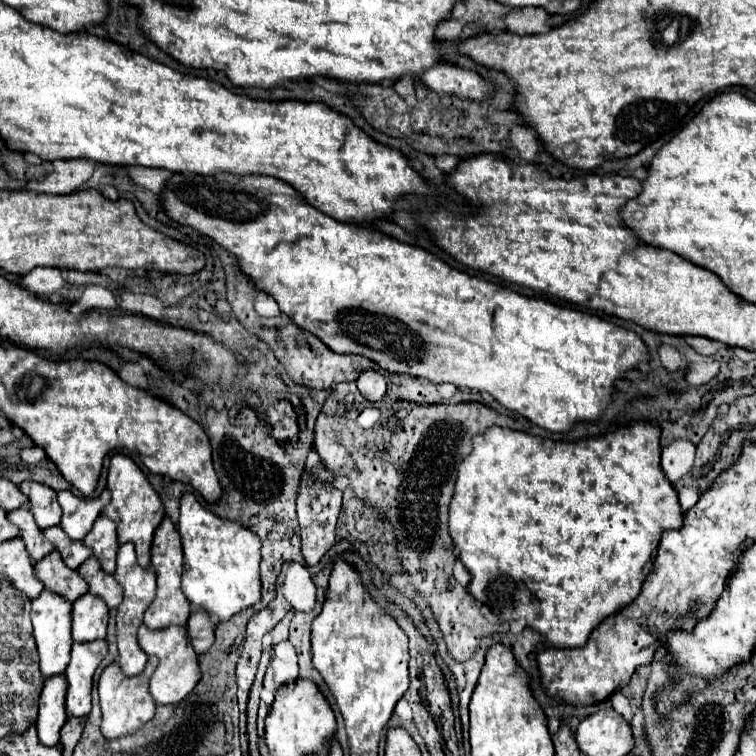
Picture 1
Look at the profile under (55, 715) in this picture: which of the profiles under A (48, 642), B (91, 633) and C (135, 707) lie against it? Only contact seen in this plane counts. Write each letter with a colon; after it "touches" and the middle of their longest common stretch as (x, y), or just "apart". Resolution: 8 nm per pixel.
A: touches (54, 675)
B: apart
C: apart

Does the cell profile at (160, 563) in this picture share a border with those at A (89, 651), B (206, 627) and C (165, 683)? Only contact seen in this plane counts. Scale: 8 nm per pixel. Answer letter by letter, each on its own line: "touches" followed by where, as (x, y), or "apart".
A: apart
B: touches (188, 617)
C: touches (161, 627)

